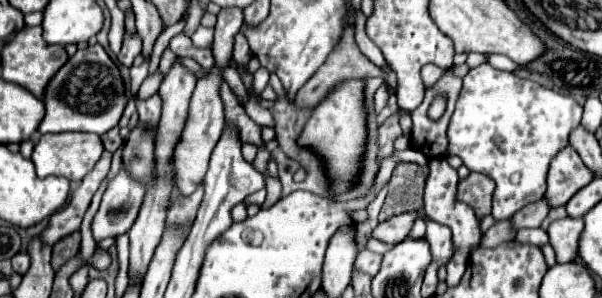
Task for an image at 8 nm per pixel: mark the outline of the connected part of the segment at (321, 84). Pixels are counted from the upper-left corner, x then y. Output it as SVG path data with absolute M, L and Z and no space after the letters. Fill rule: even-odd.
M346 28L346 32L342 34L340 42L336 44L336 48L330 52L330 56L326 58L326 62L316 70L316 74L298 90L296 94L296 106L298 108L314 108L338 82L342 80L348 80L348 78L370 78L381 77L393 88L394 94L397 90L397 77L396 74L391 71L390 73L383 73L382 70L378 70L374 64L370 64L370 60L358 50L356 42L354 42L354 30L352 28Z

